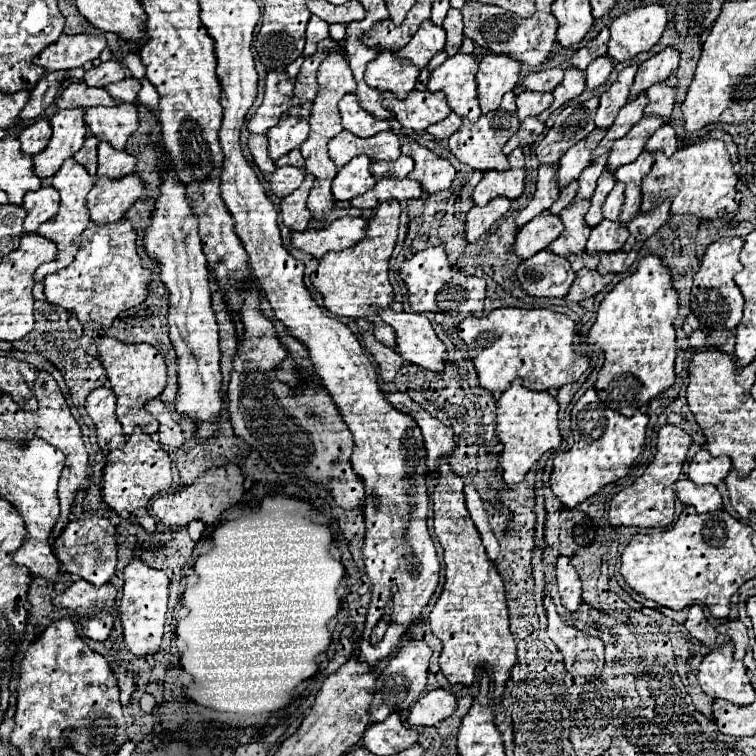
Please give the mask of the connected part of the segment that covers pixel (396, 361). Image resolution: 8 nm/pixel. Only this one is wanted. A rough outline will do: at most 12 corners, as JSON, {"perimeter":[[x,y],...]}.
{"perimeter":[[363,333],[367,351],[373,355],[383,381],[393,381],[401,355]]}

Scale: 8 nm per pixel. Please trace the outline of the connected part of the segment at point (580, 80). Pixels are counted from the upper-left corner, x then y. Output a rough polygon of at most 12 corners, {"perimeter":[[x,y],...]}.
{"perimeter":[[567,67],[553,89],[555,101],[539,119],[545,121],[565,101],[585,89],[585,71]]}

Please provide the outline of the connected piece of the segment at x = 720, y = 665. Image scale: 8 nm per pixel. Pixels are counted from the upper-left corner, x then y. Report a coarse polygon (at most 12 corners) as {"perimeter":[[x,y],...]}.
{"perimeter":[[713,649],[699,667],[699,685],[713,699],[755,701],[741,661]]}

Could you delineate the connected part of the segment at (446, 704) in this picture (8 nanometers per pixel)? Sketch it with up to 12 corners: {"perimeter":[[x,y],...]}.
{"perimeter":[[445,689],[423,695],[409,711],[411,725],[437,725],[457,709]]}

